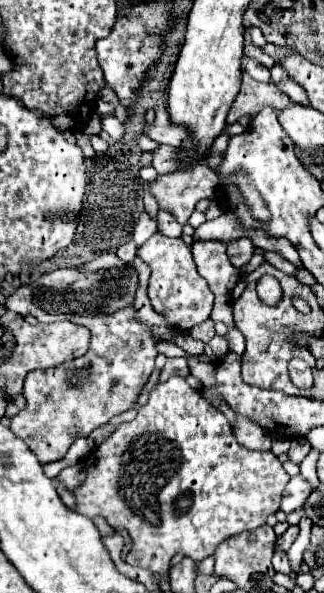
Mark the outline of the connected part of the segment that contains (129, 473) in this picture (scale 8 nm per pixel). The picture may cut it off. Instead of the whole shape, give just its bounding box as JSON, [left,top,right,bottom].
[74,375,290,575]

